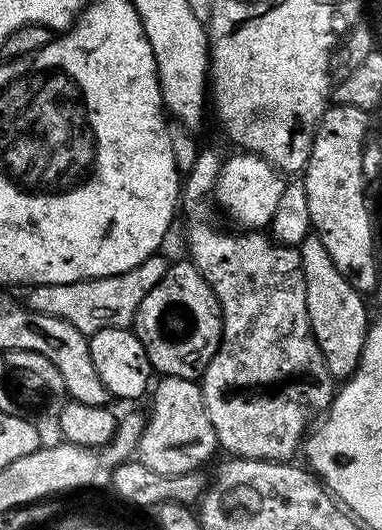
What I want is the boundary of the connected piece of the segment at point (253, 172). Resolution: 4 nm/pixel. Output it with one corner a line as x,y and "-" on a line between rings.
235,151
235,154
224,160
223,166
213,186
213,198
227,212
231,221
236,221
243,231
263,231
270,226
277,202
281,199
281,191
285,177
275,166
256,153

